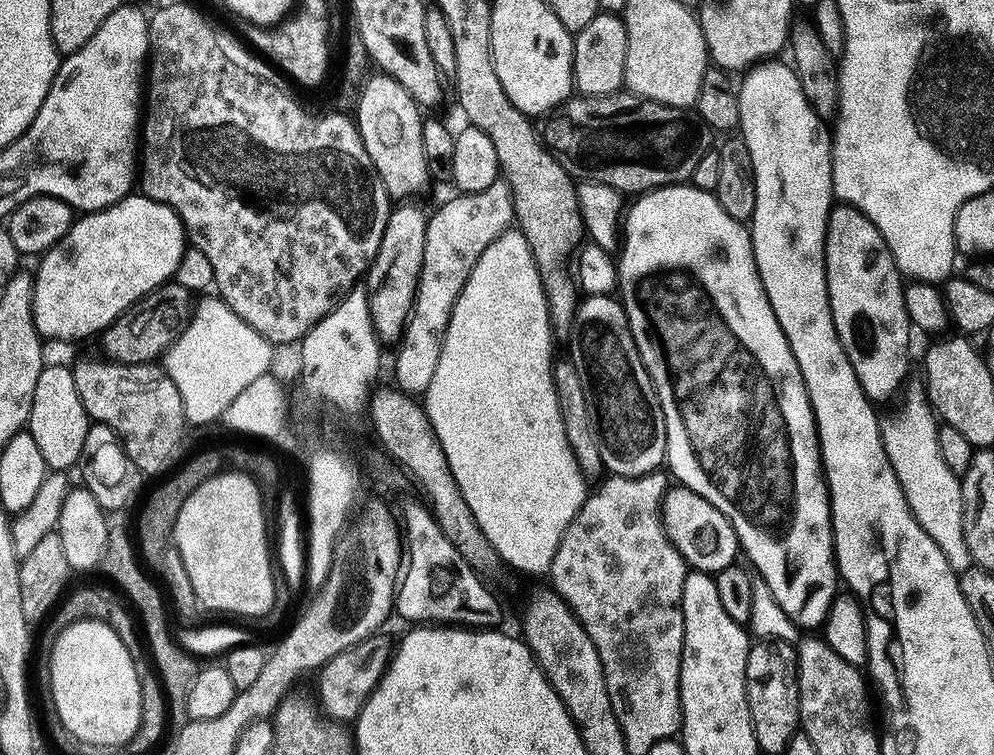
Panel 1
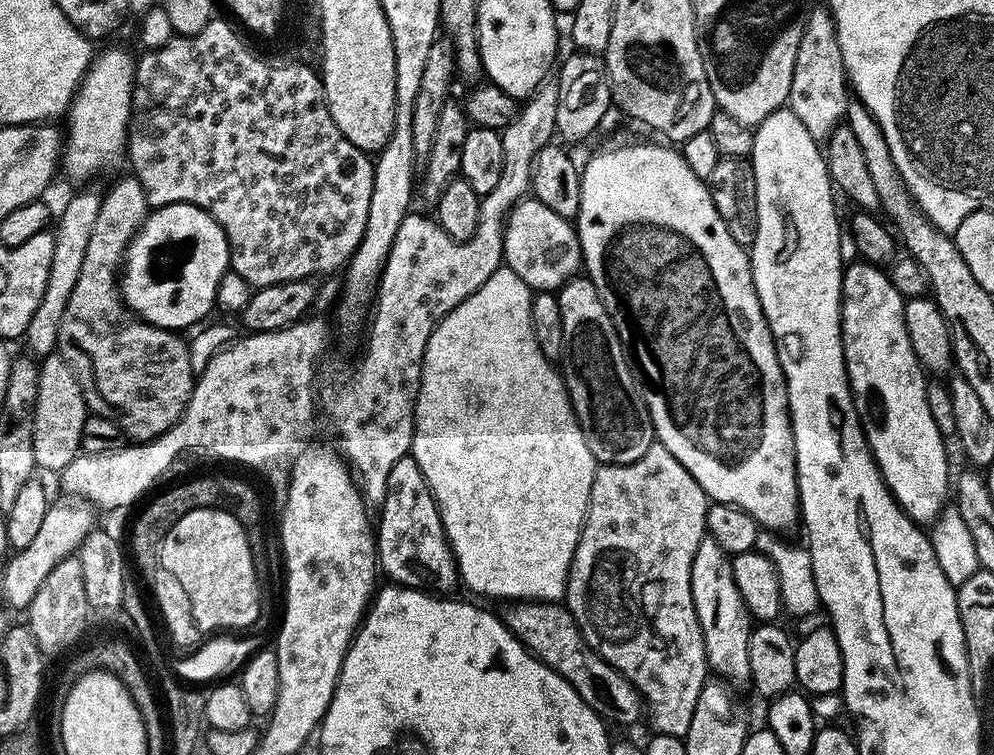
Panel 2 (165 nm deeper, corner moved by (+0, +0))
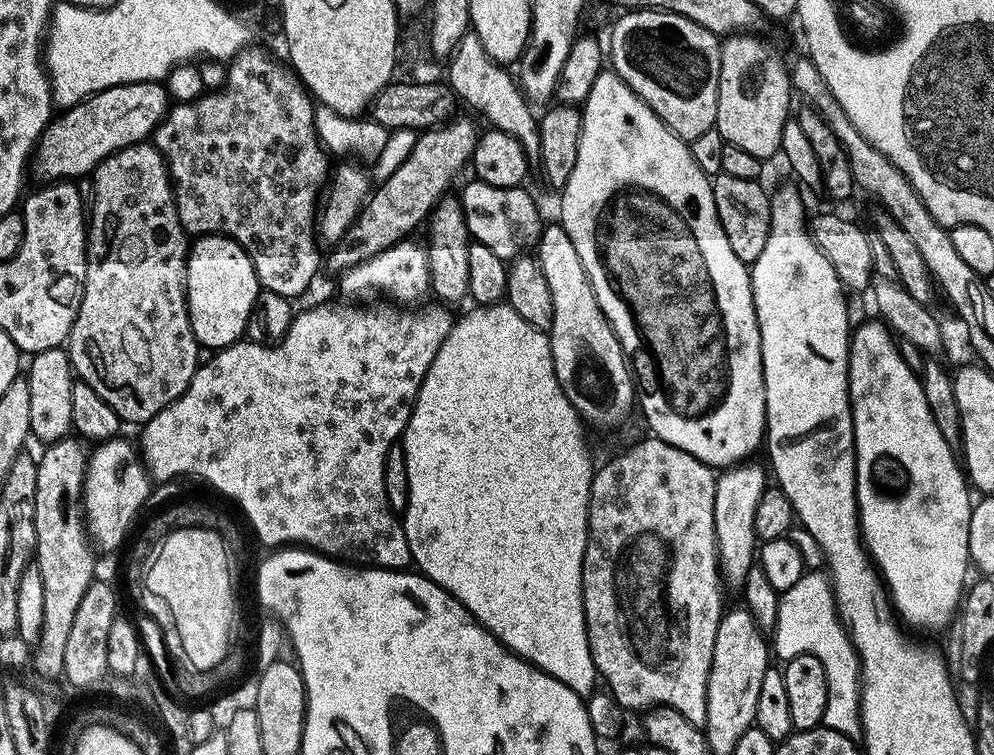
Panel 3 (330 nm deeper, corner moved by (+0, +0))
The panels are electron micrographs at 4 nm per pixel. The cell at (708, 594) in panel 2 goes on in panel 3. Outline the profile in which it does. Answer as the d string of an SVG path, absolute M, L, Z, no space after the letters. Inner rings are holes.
M745 462L735 468L721 471L716 481L714 526L720 551L720 574L723 583L729 589L743 589L750 570L758 560L755 522L763 495L770 487L770 476L767 471L765 472L756 465L756 462Z

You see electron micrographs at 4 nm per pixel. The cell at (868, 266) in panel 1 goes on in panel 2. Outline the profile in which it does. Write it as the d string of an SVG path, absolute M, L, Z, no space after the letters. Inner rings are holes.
M857 262L849 263L844 269L844 303L842 305L842 323L844 325L844 361L848 367L848 383L852 390L852 398L856 401L856 412L860 416L860 424L864 428L864 436L868 440L868 449L872 451L872 456L876 460L880 473L888 483L888 488L894 494L894 498L903 508L915 524L921 526L935 525L945 511L948 500L948 452L944 449L946 439L939 433L937 423L934 422L933 415L930 414L930 405L927 401L927 388L929 377L926 369L914 352L911 345L910 334L907 332L906 314L904 313L905 299L902 294L892 285L891 275L883 267L876 267L873 264Z

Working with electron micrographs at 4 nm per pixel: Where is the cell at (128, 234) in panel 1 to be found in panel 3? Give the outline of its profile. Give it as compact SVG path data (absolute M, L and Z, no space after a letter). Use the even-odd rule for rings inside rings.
M206 236L191 245L188 254L188 313L201 347L223 350L241 343L261 293L253 260L232 239Z

